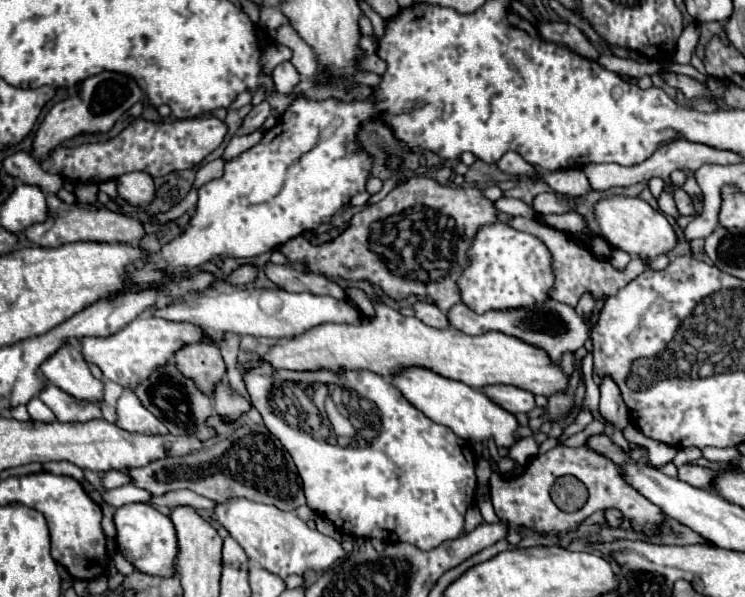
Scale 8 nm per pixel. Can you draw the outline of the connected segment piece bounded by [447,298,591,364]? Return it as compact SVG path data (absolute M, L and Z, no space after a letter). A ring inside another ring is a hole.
M551 298L543 300L541 304L533 304L533 306L525 306L525 308L489 310L489 312L483 312L483 314L473 312L471 308L467 308L461 302L461 304L455 304L447 312L447 318L449 318L453 328L457 328L465 334L471 334L471 336L485 334L489 330L497 330L497 332L503 332L507 336L519 338L527 344L533 344L533 346L541 348L553 364L561 364L561 358L563 358L565 352L579 350L581 346L585 346L585 342L591 336L591 316L583 318L575 312L575 308L571 308L567 304L561 304L561 302L555 302Z

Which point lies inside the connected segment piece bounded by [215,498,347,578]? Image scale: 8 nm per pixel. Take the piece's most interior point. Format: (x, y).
(279, 541)

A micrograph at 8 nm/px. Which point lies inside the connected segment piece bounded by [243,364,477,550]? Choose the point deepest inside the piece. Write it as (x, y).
(402, 478)

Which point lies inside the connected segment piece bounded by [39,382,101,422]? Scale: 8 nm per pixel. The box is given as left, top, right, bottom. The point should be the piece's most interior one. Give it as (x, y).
(66, 408)

